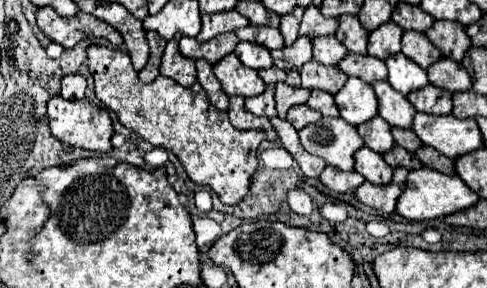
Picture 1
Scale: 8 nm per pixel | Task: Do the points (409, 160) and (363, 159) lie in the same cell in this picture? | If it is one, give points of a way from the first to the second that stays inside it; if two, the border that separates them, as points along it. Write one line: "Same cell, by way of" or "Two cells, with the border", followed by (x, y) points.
Two cells, with the border (383, 154), (383, 159), (393, 169)

